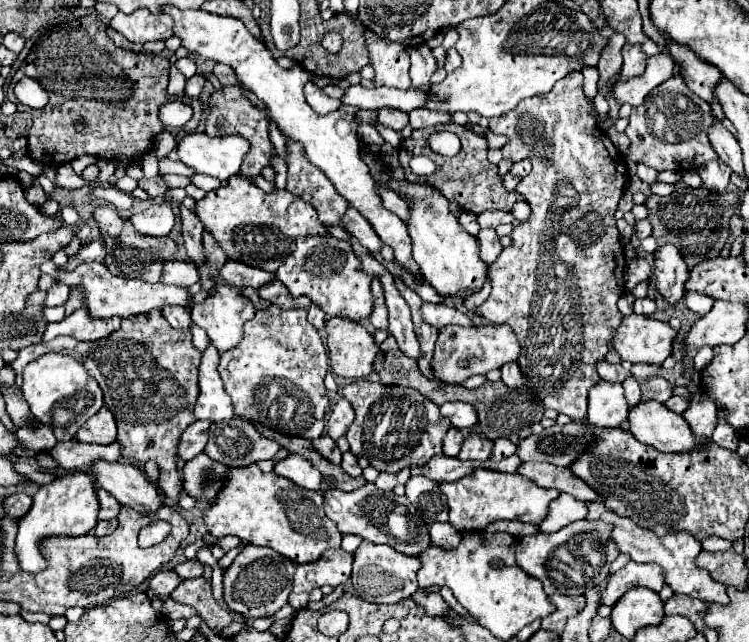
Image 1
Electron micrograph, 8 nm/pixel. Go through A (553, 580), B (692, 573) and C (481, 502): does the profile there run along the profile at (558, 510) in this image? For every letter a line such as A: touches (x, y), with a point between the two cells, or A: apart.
A: touches (562, 526)
B: touches (587, 509)
C: touches (548, 509)

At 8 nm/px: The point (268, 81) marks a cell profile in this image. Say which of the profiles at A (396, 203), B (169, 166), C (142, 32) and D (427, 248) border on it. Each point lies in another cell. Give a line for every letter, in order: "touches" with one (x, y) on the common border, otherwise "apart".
A: touches (389, 209)
B: apart
C: touches (171, 18)
D: touches (411, 251)

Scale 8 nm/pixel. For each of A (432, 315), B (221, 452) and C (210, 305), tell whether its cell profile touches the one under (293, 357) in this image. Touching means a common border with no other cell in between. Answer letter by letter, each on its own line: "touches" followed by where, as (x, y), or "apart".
A: apart
B: touches (245, 419)
C: touches (242, 334)

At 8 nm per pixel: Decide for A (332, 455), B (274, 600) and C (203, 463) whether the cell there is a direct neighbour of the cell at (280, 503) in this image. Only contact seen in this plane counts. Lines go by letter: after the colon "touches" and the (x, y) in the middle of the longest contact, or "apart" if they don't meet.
A: apart
B: touches (272, 549)
C: touches (223, 488)

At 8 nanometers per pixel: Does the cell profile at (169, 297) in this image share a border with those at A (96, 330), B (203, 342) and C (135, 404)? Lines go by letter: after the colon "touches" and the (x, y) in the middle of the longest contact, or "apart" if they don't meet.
A: touches (100, 318)
B: apart
C: touches (141, 313)

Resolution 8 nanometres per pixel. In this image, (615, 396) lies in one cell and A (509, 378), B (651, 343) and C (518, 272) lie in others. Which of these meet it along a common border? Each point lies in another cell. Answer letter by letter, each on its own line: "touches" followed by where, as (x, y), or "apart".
A: apart
B: apart
C: touches (587, 396)

